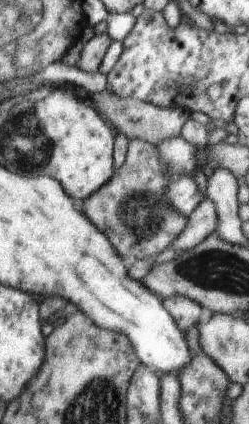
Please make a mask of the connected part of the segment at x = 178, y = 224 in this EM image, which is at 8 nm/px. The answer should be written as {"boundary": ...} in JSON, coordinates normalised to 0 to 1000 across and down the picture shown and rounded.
{"boundary":[[[530,328],[514,335],[494,389],[462,403],[434,436],[337,472],[333,500],[394,533],[394,542],[450,561],[450,575],[490,604],[542,604],[562,613],[622,606],[691,585],[759,521],[759,512],[707,495],[683,476],[671,448],[699,425],[622,340]]]}

